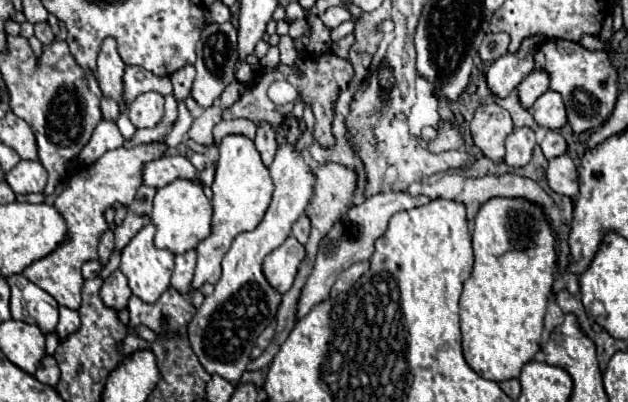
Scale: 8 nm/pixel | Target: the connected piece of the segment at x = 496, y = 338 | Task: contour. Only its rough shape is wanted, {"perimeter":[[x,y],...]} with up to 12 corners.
{"perimeter":[[493,197],[473,225],[463,355],[485,379],[539,351],[555,233]]}

